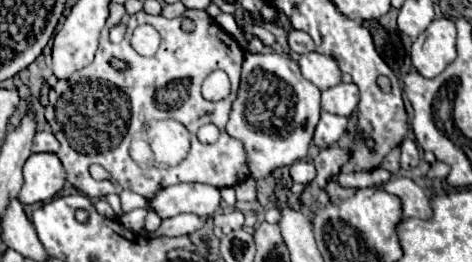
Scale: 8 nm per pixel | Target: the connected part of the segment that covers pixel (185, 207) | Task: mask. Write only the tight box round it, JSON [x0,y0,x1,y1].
[151,182,219,218]

